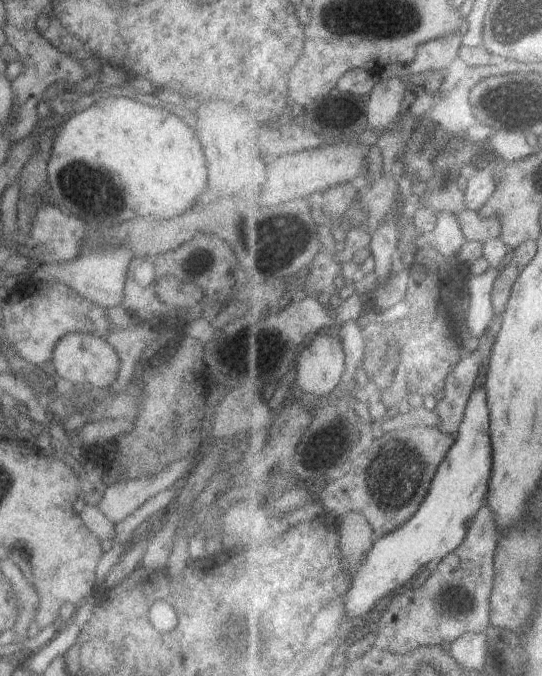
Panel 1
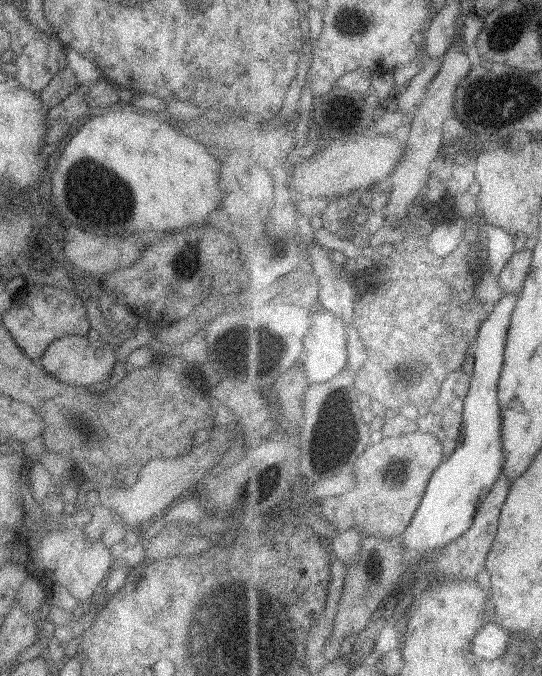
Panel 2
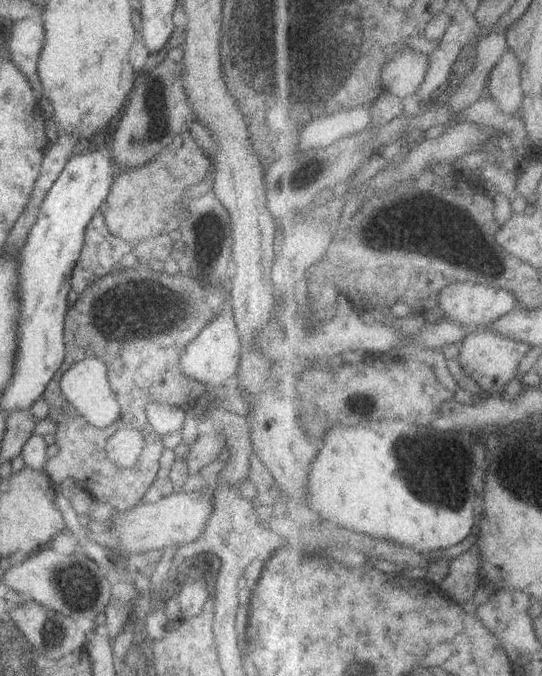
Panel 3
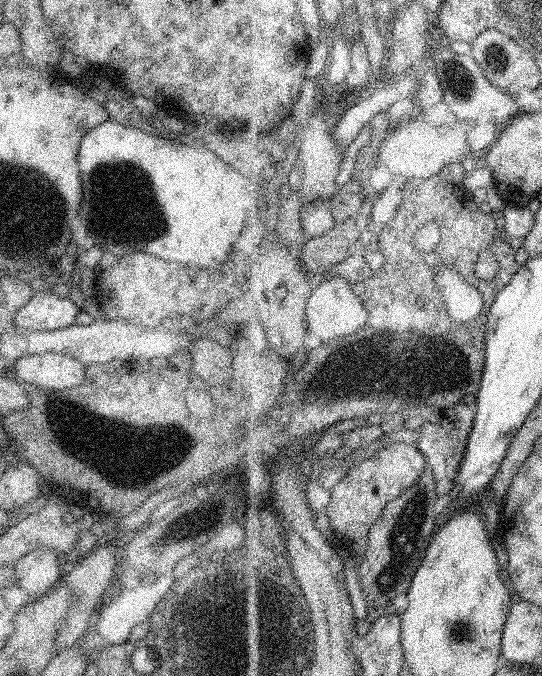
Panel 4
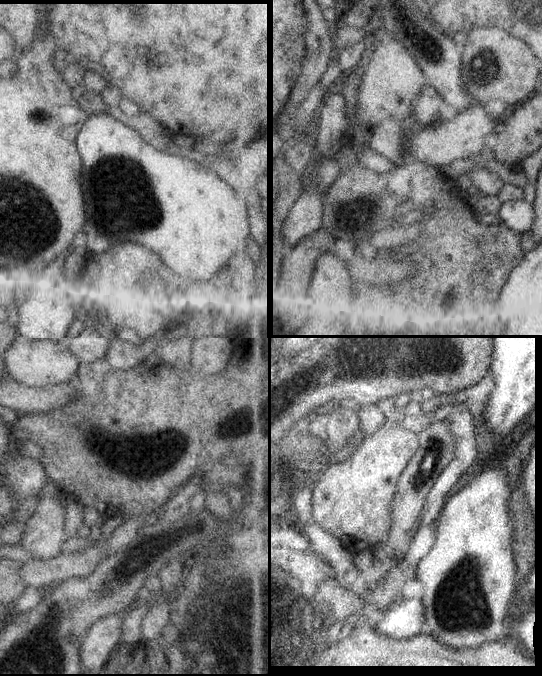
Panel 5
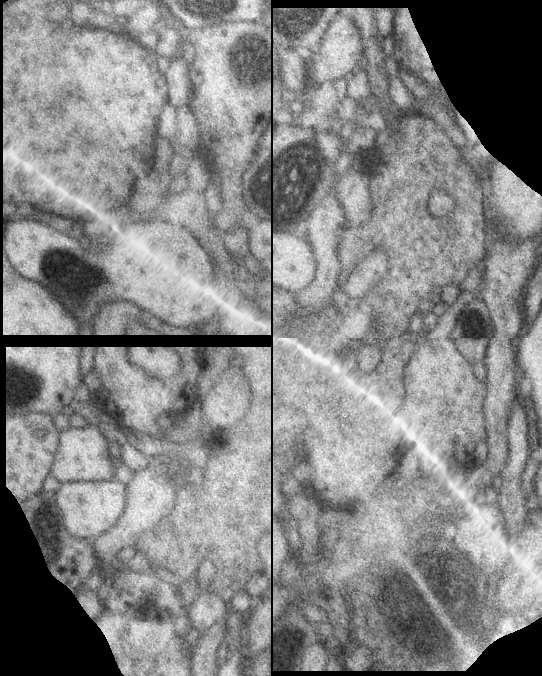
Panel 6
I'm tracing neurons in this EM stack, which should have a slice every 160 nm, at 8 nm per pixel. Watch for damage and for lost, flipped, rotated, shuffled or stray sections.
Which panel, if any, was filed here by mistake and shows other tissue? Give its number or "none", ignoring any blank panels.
none

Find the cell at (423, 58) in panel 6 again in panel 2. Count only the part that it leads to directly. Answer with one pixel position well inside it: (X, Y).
(512, 278)

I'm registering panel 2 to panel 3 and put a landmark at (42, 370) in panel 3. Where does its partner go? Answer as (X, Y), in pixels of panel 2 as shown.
(501, 312)

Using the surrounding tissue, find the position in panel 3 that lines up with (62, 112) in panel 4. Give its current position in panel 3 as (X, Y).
(486, 558)

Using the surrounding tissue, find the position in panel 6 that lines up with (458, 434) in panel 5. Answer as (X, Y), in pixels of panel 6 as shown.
(481, 325)

